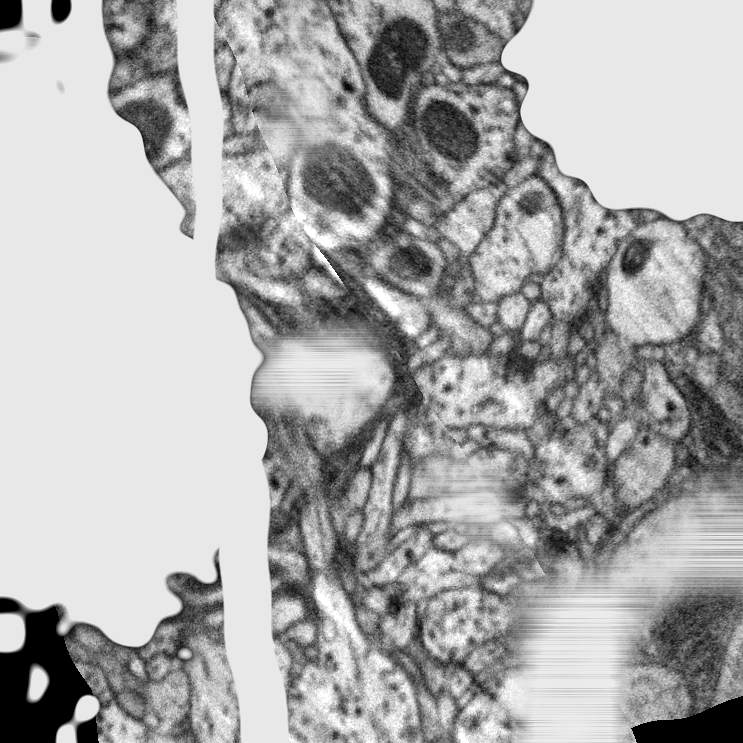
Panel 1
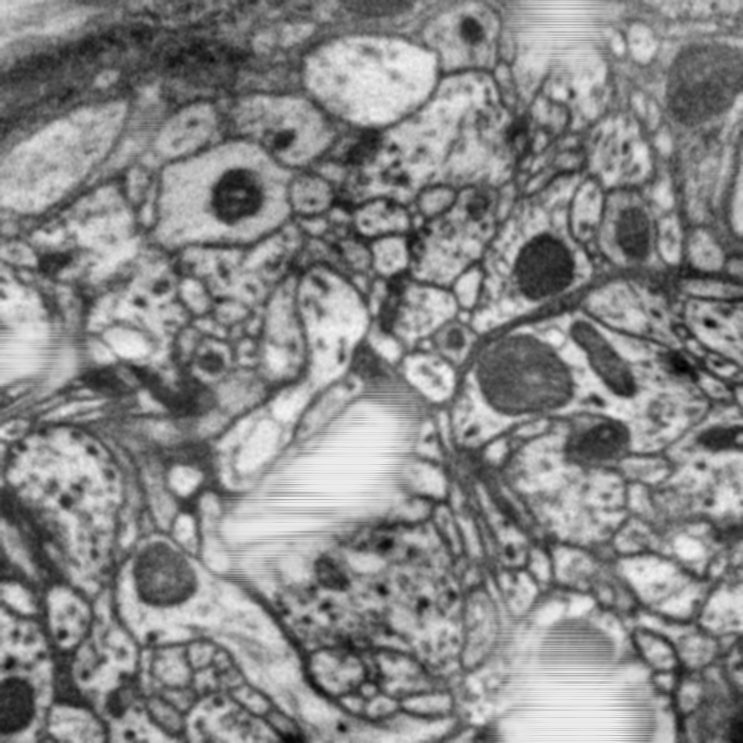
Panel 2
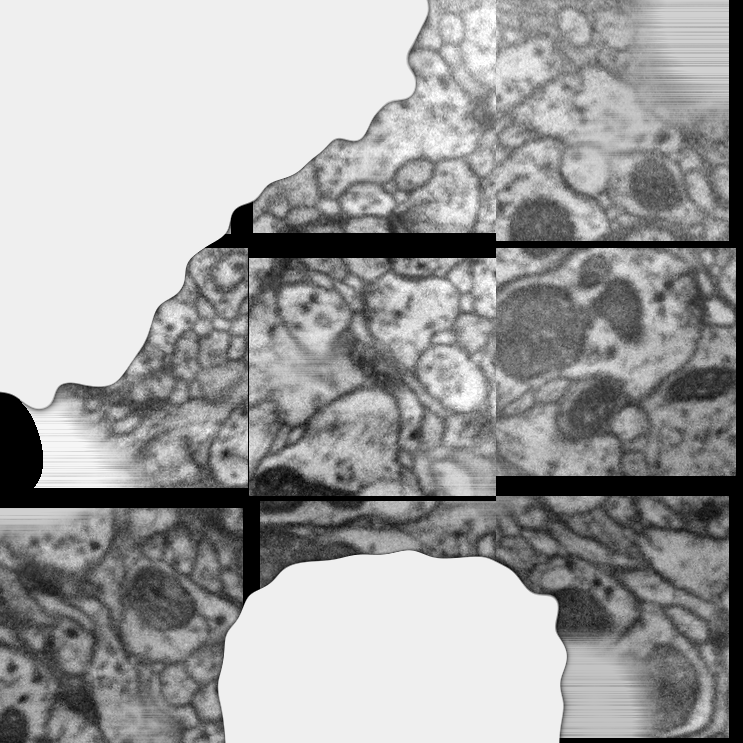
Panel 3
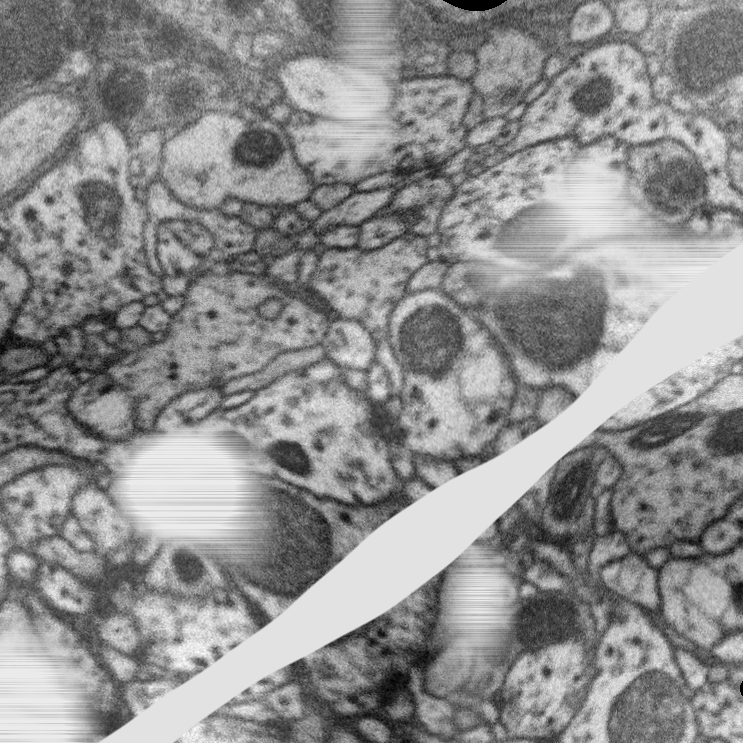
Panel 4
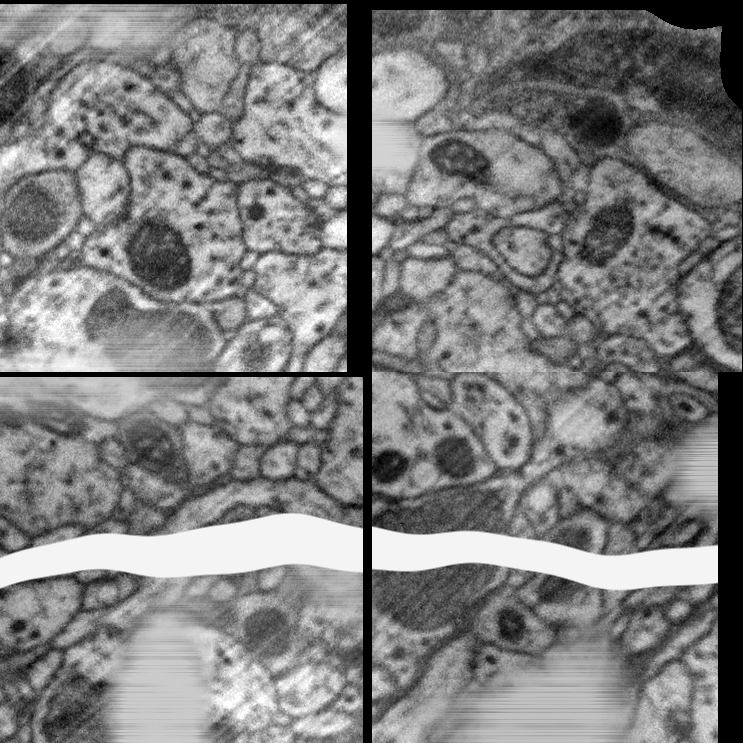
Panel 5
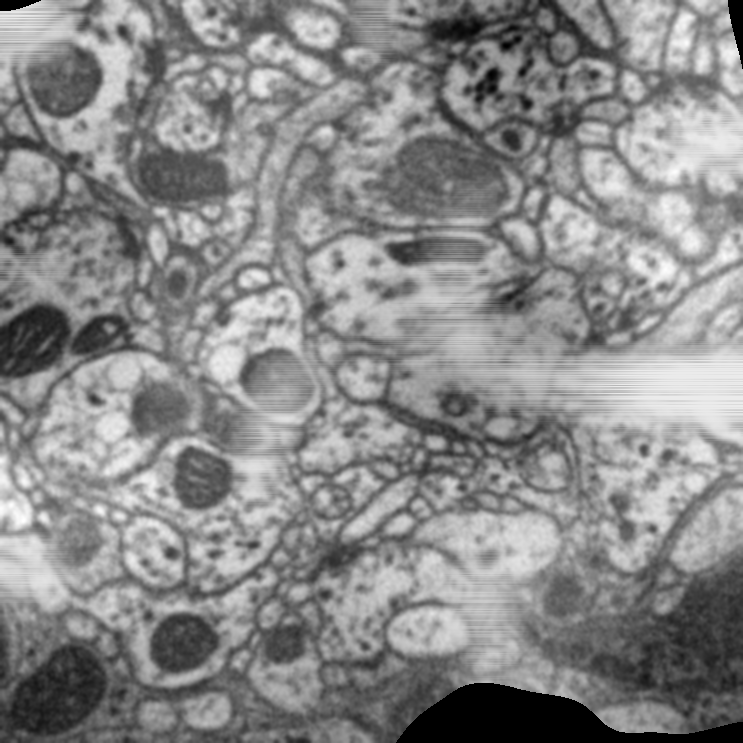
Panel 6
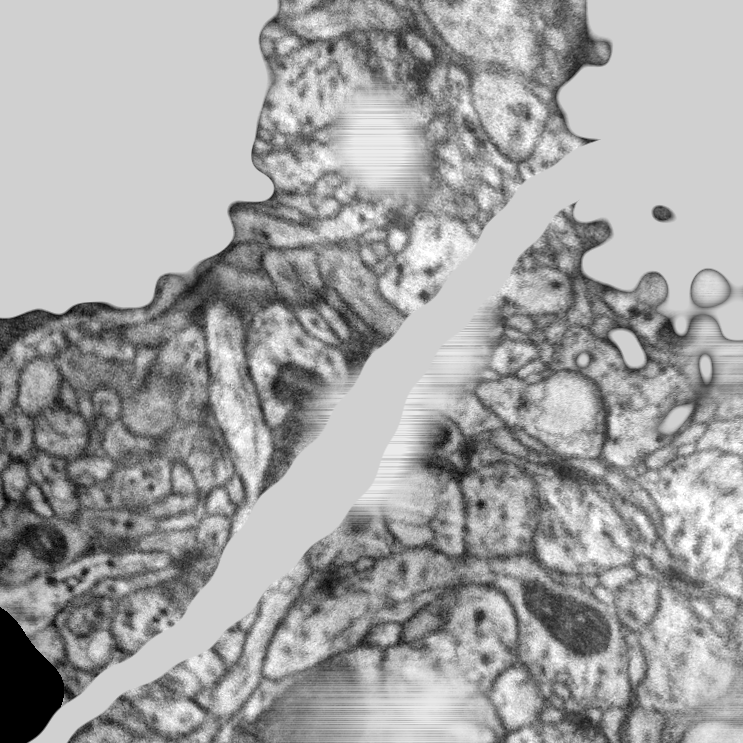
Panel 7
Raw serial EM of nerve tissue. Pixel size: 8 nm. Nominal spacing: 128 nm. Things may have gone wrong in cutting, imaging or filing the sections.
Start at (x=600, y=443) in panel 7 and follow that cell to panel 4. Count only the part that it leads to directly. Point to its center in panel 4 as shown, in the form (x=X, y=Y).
(x=427, y=195)

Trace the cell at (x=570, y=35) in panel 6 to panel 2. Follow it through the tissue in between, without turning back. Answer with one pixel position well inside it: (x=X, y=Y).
(x=170, y=664)

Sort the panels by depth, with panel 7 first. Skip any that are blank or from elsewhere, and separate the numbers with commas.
7, 1, 2, 3, 5, 4, 6

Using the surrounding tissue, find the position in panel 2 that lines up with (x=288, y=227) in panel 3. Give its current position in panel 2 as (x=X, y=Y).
(x=311, y=232)

